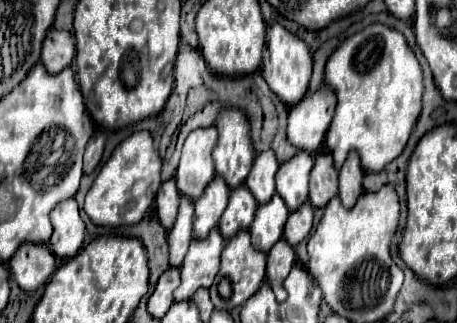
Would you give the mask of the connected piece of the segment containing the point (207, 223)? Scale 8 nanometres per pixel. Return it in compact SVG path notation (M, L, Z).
M216 176L216 180L210 182L202 198L194 202L194 236L196 238L206 238L208 232L214 226L218 226L220 216L228 204L228 194L230 194L230 188L220 176Z

